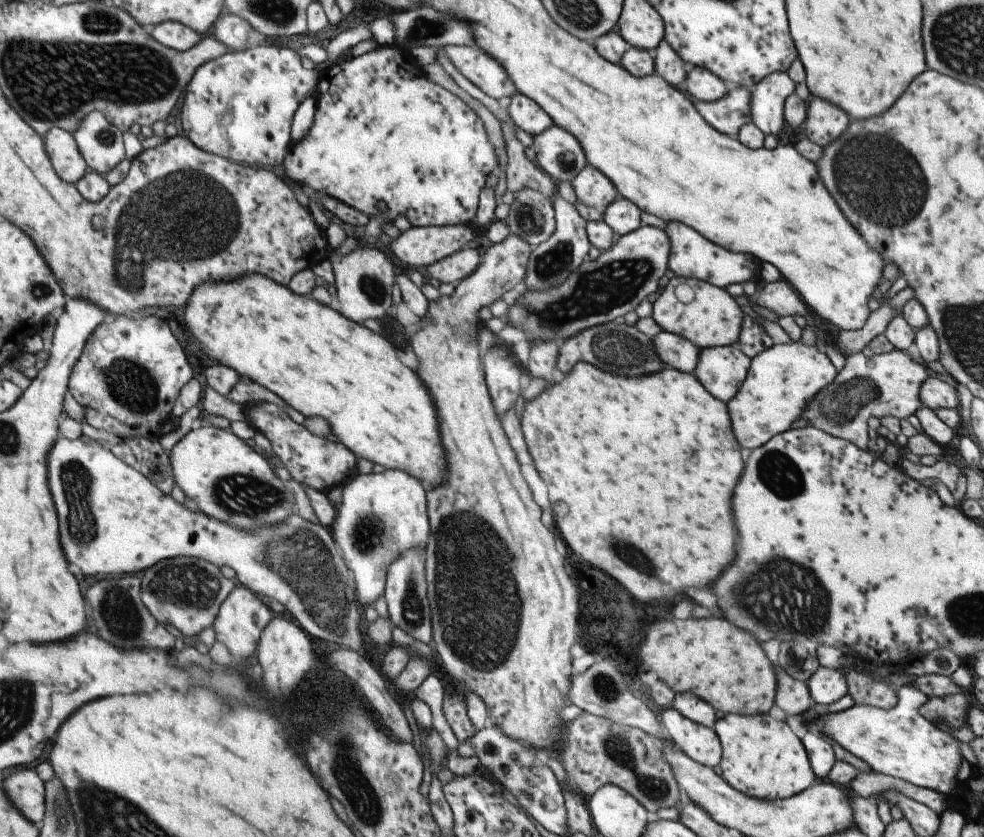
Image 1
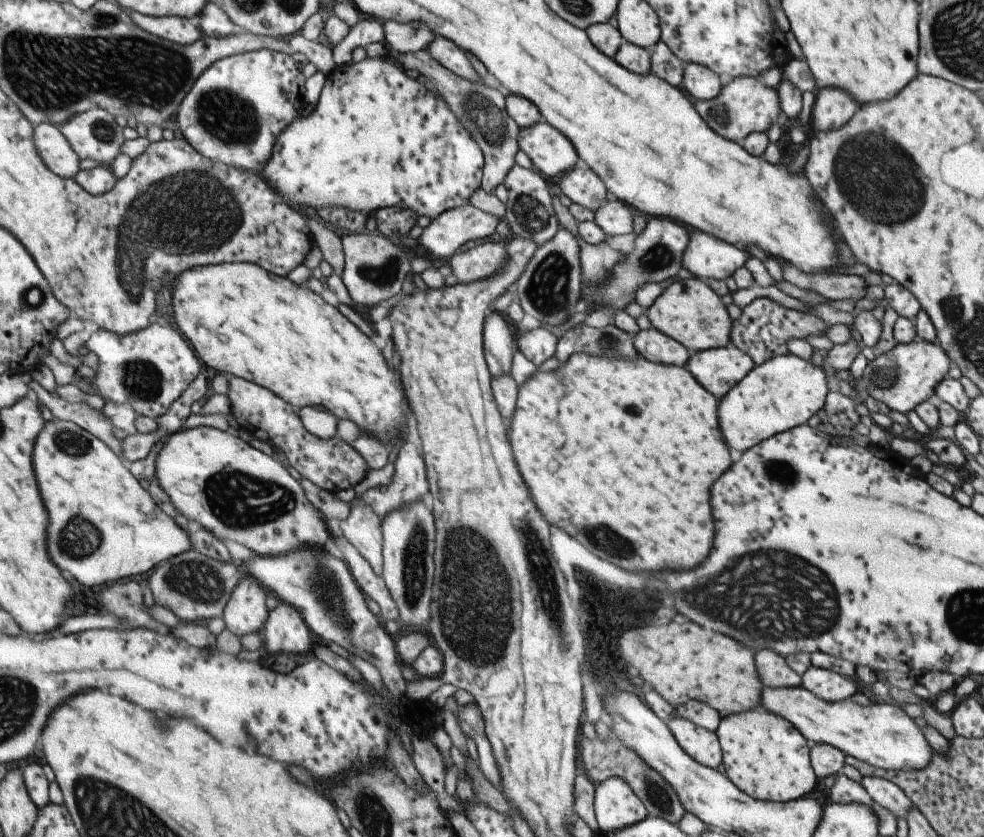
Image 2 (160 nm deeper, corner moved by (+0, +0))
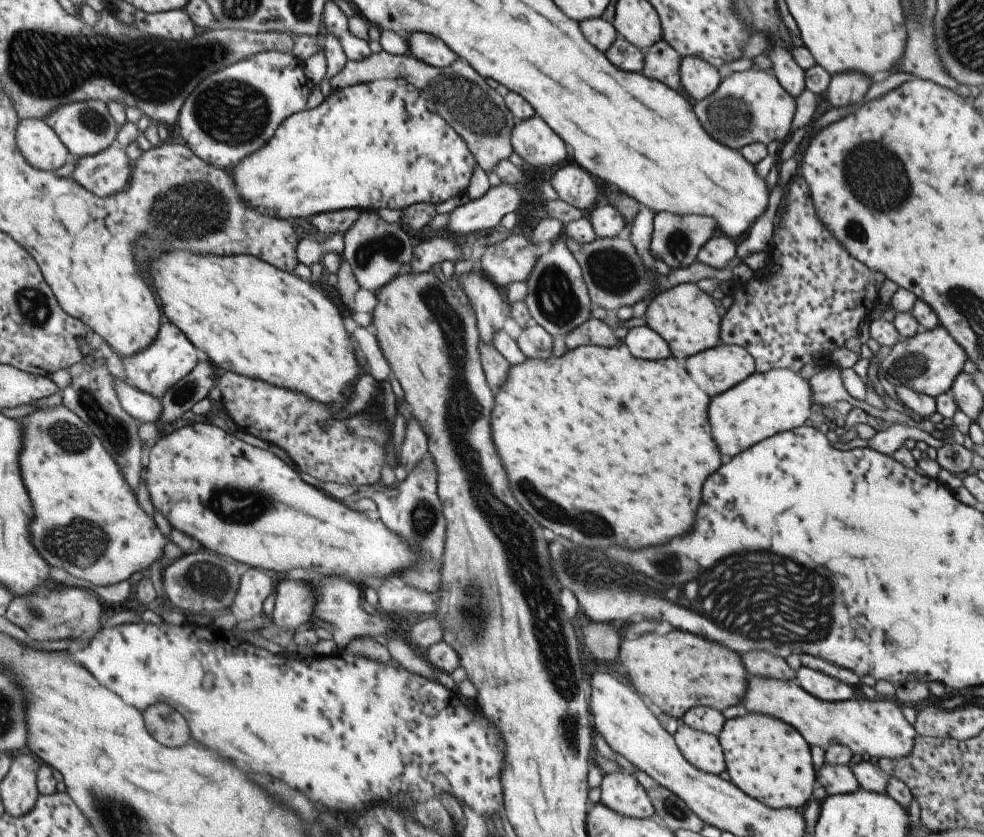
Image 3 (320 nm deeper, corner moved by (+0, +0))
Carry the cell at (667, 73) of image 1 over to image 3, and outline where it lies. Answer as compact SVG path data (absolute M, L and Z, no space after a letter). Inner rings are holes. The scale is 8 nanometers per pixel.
M662 38L643 50L643 74L651 80L657 80L671 90L679 88L679 63L681 57Z

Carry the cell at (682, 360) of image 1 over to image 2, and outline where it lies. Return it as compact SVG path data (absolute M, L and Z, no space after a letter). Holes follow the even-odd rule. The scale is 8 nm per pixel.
M653 327L639 329L632 336L632 345L637 354L652 363L683 367L689 356L684 346Z

